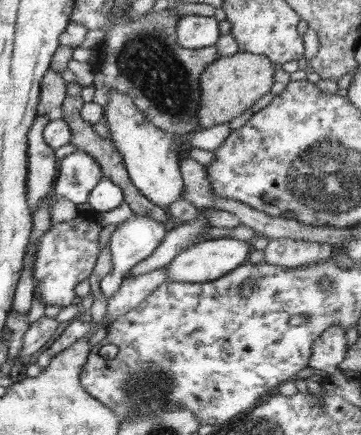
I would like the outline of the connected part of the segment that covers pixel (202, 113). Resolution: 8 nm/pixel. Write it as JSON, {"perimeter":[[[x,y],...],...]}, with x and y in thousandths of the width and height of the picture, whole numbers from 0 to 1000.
{"perimeter":[[[651,122],[640,131],[609,131],[587,149],[579,149],[562,170],[554,172],[554,228],[546,246],[546,285],[557,297],[584,294],[607,285],[637,280],[645,269],[657,269],[695,248],[701,237],[751,211],[751,202],[767,182],[767,166],[740,131],[706,126],[701,122]]]}

